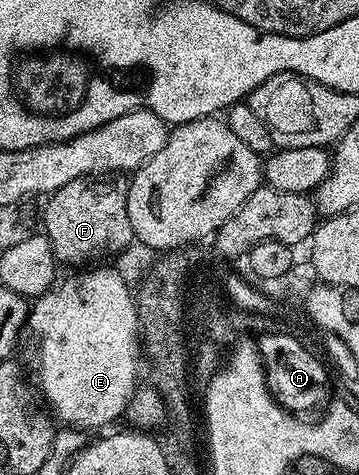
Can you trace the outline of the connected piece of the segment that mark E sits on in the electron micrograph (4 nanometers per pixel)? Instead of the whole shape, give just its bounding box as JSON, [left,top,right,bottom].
[28,267,140,431]

